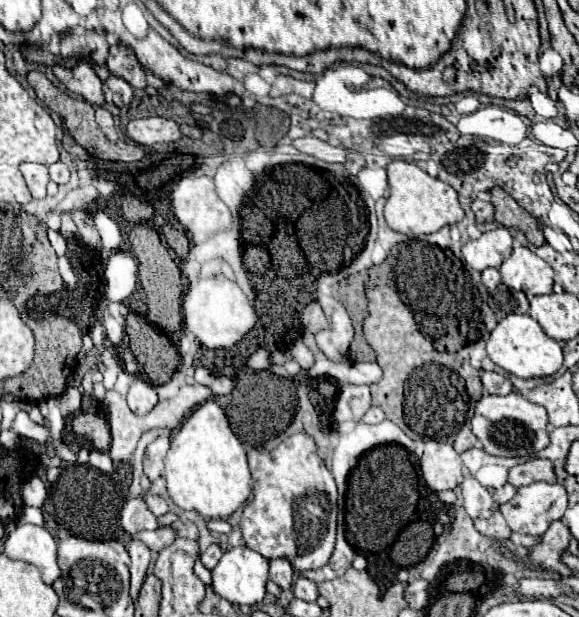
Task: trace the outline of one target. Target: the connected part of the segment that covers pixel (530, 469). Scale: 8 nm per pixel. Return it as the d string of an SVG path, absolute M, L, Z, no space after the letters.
M530 459L522 465L516 465L510 469L508 475L508 483L522 487L522 485L530 485L536 481L546 481L546 483L556 483L556 475L554 475L554 465L548 459Z

